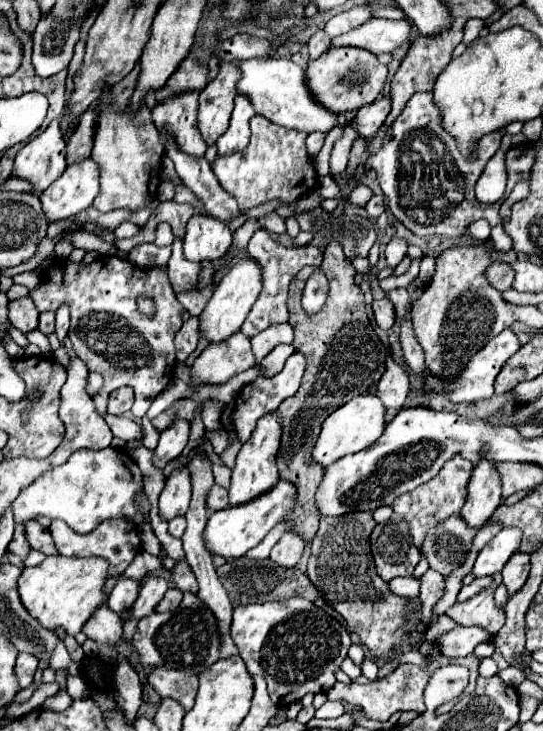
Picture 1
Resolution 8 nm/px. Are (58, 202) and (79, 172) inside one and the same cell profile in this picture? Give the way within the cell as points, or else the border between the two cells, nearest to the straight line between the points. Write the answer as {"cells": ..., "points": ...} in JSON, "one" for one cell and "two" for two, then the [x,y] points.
{"cells":"one","points":[[62,200]]}

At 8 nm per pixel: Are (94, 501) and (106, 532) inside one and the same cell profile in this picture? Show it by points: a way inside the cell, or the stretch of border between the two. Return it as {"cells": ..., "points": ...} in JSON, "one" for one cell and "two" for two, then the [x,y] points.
{"cells":"two","points":[[52,520],[62,520],[79,534],[91,533],[100,523],[110,519],[129,519],[131,522],[140,525]]}

